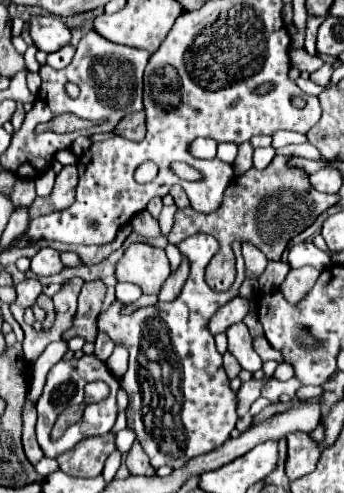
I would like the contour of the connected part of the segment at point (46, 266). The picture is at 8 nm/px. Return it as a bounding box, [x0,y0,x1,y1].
[30,249,64,277]

